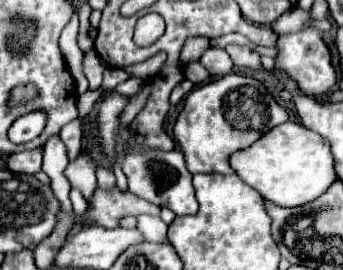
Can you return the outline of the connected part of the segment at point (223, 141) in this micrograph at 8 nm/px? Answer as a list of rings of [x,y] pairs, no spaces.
[[[226,74],[212,78],[206,84],[196,86],[184,100],[184,108],[174,122],[174,140],[178,142],[186,168],[190,174],[220,172],[230,174],[228,156],[240,148],[250,146],[270,128],[288,120],[286,108],[282,108],[266,88],[250,76]]]

